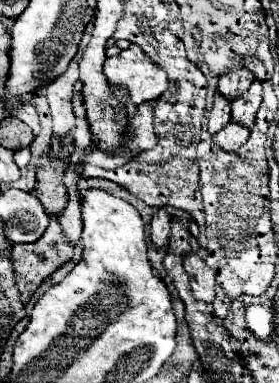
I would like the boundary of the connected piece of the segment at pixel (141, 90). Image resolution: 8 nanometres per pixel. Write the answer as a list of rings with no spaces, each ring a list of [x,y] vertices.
[[[129,45],[119,55],[107,57],[103,71],[115,87],[127,89],[133,105],[159,99],[169,85],[165,71],[157,69],[137,45]]]

